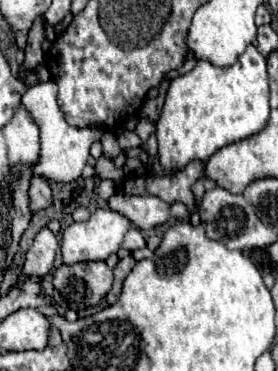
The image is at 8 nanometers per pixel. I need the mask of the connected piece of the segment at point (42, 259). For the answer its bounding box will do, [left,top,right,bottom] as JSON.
[17,226,59,284]

